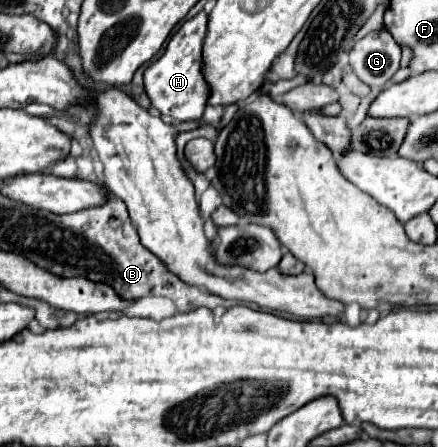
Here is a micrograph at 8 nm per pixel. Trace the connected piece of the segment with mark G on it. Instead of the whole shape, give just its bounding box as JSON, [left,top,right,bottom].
[350,30,400,88]

